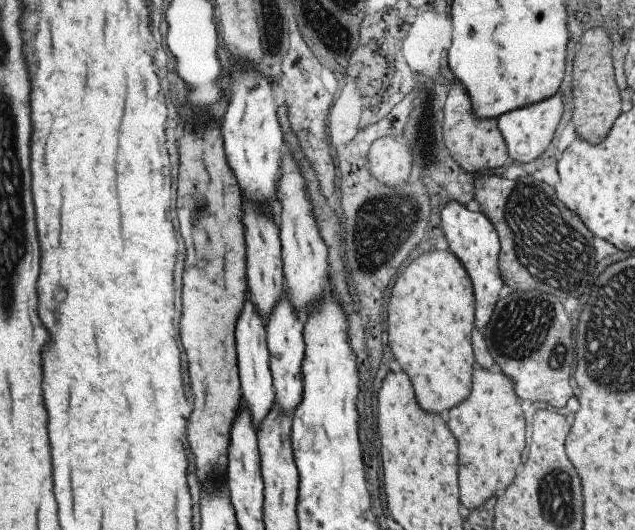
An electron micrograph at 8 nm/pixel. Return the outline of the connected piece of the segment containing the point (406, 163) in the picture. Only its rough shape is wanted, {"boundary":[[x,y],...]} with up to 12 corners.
{"boundary":[[372,139],[366,169],[388,187],[404,184],[410,149],[402,139]]}

